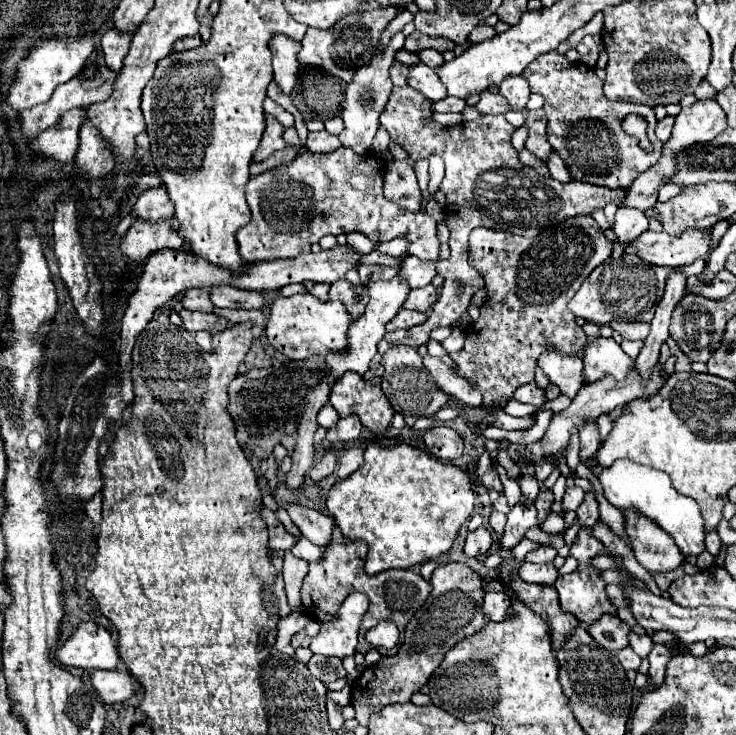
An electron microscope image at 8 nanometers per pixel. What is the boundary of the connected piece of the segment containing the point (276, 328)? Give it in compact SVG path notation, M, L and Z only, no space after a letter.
M311 293L279 297L271 305L271 315L267 323L269 343L281 351L287 359L307 359L311 355L343 353L347 349L347 329L353 317L347 313L341 301L319 301Z

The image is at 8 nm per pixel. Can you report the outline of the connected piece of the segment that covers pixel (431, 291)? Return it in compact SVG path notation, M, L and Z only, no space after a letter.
M427 285L427 287L421 287L421 289L411 289L403 307L427 313L433 307L433 303L437 301L437 295L439 295L439 289L435 285Z

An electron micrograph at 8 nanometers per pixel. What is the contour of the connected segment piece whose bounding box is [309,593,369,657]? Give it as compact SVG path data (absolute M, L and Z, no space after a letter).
M363 593L349 595L333 621L321 623L319 635L311 641L311 651L327 657L347 657L355 653L361 619L369 609L369 599Z

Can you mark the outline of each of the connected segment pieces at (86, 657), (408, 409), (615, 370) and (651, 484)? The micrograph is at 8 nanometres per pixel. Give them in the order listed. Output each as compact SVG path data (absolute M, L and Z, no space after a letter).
M87 621L57 649L57 659L69 669L115 669L119 651L107 629Z
M407 345L391 347L387 353L383 353L381 363L385 367L385 375L381 381L383 393L387 395L393 409L403 415L403 419L409 427L413 427L417 417L435 415L449 401L449 395L445 391L441 391L437 387L435 379L431 377L431 373L427 373L427 369L423 365L423 357L417 353L415 347L407 347Z
M597 337L585 347L583 365L585 383L599 381L605 375L613 375L617 381L621 381L633 367L633 361L623 353L623 349L619 349L619 345L613 339Z
M619 459L611 467L599 473L599 481L605 489L607 501L613 507L621 511L629 507L639 509L639 513L653 519L663 531L667 531L675 539L683 555L699 555L705 551L705 527L703 527L701 509L693 499L675 491L667 473L651 469L651 467L643 467L627 459Z

